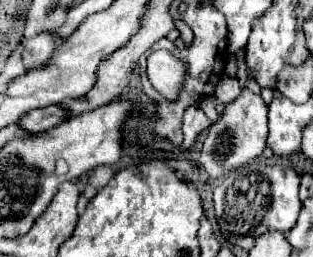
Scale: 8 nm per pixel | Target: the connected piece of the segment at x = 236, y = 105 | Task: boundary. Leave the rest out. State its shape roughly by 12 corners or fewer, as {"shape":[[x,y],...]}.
{"shape":[[242,88],[206,130],[210,178],[266,148],[268,106]]}

